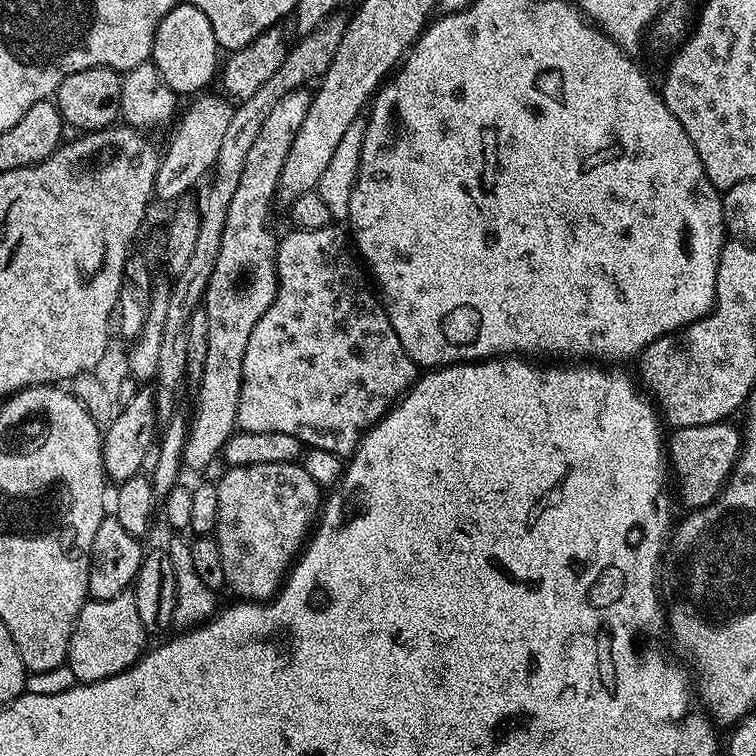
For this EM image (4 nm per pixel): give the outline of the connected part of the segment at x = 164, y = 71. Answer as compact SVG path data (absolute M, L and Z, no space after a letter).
M178 2L172 7L170 14L162 18L154 34L150 63L158 70L162 82L166 82L166 86L170 86L170 90L176 93L177 97L191 97L193 94L203 93L207 89L204 87L211 80L217 79L221 60L222 49L214 38L214 26L210 26L206 14L202 14L198 6L190 2Z

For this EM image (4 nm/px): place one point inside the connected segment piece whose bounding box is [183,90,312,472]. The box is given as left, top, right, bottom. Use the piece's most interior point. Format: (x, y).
(242, 287)

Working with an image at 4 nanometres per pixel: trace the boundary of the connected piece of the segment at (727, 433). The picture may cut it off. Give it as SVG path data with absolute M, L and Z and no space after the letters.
M732 422L707 424L706 426L686 426L671 433L666 444L670 457L670 472L674 484L680 487L680 496L689 509L705 508L722 491L732 475L732 468L740 457L742 432Z

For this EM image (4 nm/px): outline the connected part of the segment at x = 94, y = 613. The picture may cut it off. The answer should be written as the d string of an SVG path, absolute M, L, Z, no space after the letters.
M131 590L105 600L89 599L82 606L70 638L66 665L81 684L93 684L131 668L146 651L146 633L138 618Z

